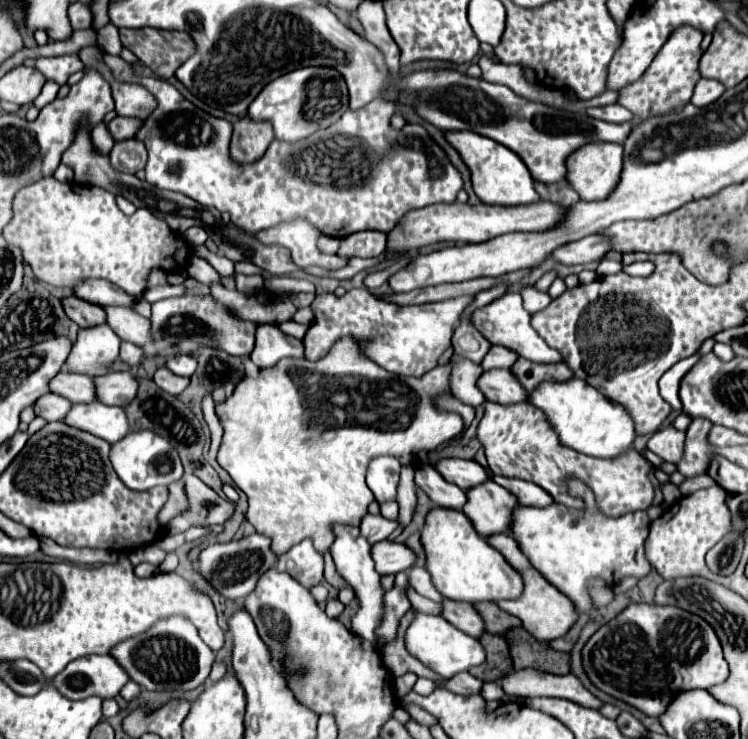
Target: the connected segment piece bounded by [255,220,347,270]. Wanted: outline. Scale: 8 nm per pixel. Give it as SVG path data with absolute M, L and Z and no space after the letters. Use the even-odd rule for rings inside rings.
M295 220L275 228L267 228L255 234L265 244L279 244L291 252L291 258L297 266L319 266L325 270L339 270L347 264L347 258L321 254L317 250L317 238L321 232L311 226L307 220Z

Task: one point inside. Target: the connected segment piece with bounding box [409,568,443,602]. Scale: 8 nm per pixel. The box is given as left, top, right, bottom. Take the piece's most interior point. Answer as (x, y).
(420, 580)

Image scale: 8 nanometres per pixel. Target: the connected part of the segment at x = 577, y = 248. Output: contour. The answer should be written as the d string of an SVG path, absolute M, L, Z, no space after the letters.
M595 234L583 240L559 246L553 252L553 258L555 262L561 262L561 264L589 264L589 262L599 262L607 252L609 252L607 238L601 238L601 234Z

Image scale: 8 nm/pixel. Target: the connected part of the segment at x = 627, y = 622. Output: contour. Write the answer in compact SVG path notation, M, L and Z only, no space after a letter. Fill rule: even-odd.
M631 602L613 620L603 624L581 650L583 670L593 686L605 694L623 700L647 716L661 716L669 702L679 694L679 690L709 688L721 684L727 678L727 662L715 630L701 618L677 606L659 604L635 604Z

